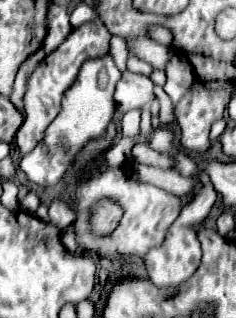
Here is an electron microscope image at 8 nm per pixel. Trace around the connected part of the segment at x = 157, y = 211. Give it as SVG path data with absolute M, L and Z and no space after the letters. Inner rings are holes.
M108 167L104 171L92 173L88 181L82 181L76 189L76 231L78 231L78 243L82 251L94 251L98 255L112 255L112 253L122 253L122 255L138 255L144 257L152 245L160 245L164 239L166 229L176 221L180 213L180 199L172 193L166 193L164 189L158 189L154 185L146 183L134 183L128 179L128 167ZM104 197L112 197L122 209L124 215L118 223L118 227L110 235L96 235L90 225L90 213L92 207L102 201Z

